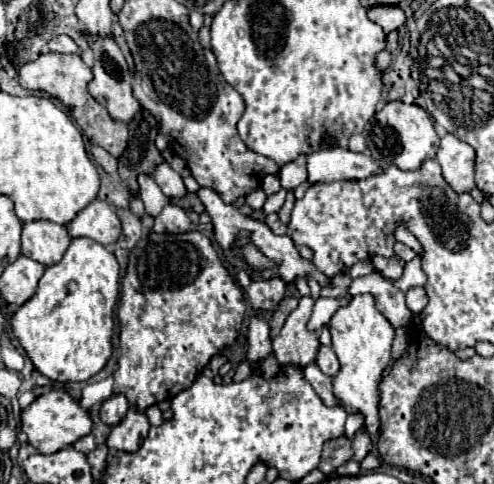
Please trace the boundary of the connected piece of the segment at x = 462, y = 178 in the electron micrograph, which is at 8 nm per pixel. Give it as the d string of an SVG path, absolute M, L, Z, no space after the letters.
M446 133L442 137L436 161L442 167L446 183L456 193L466 193L474 187L474 149L462 143L456 135Z

